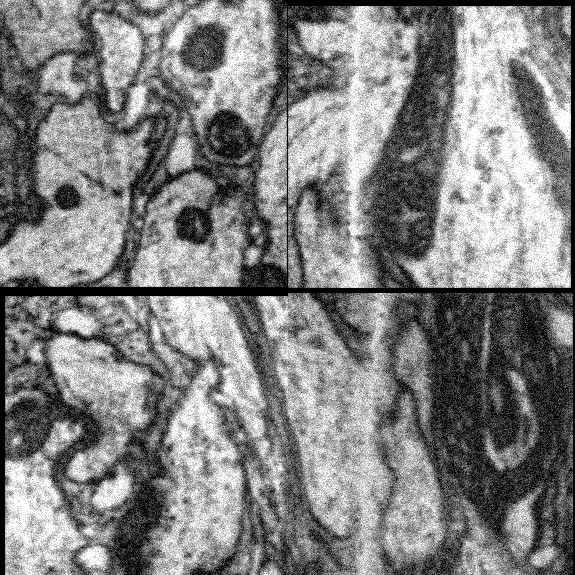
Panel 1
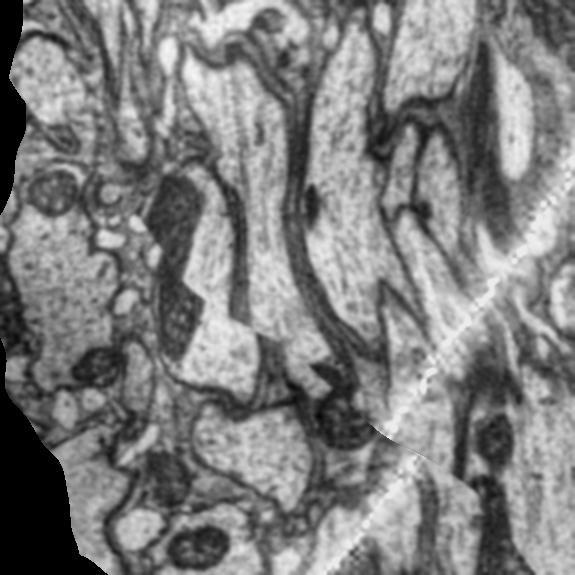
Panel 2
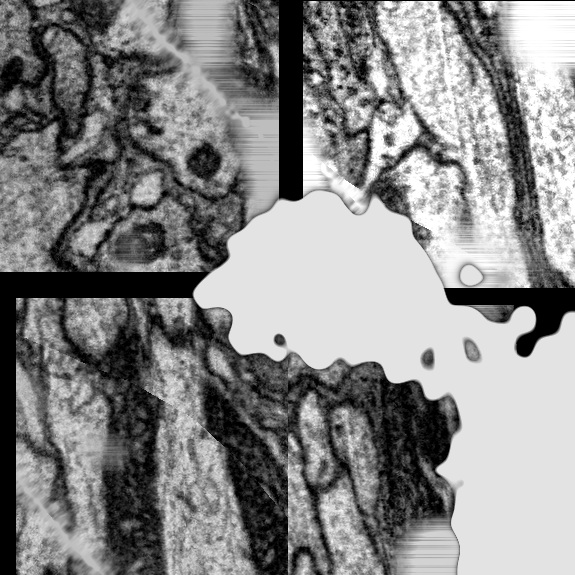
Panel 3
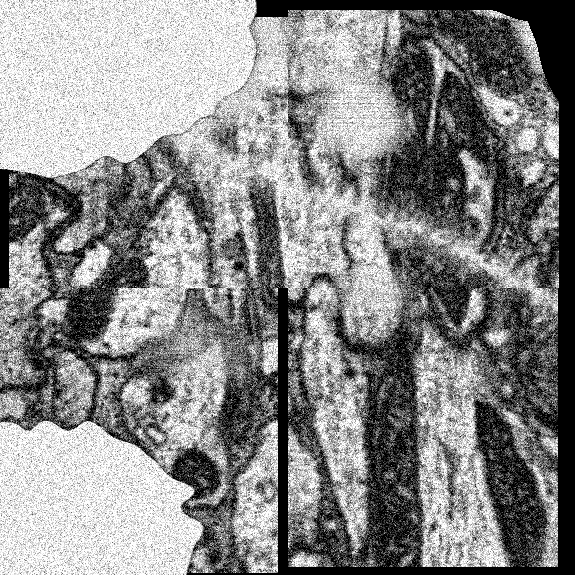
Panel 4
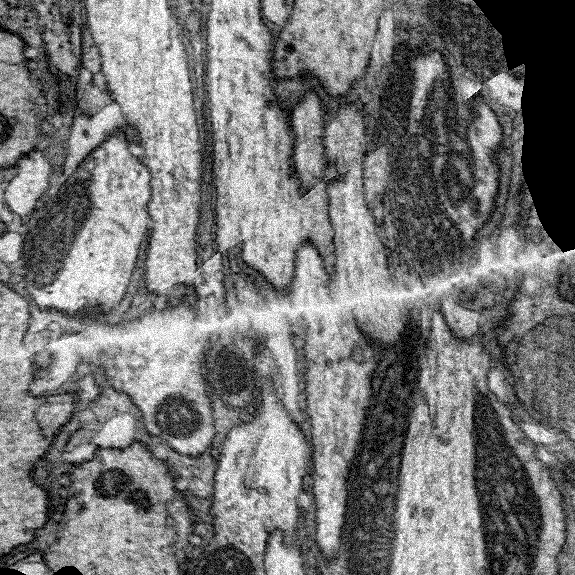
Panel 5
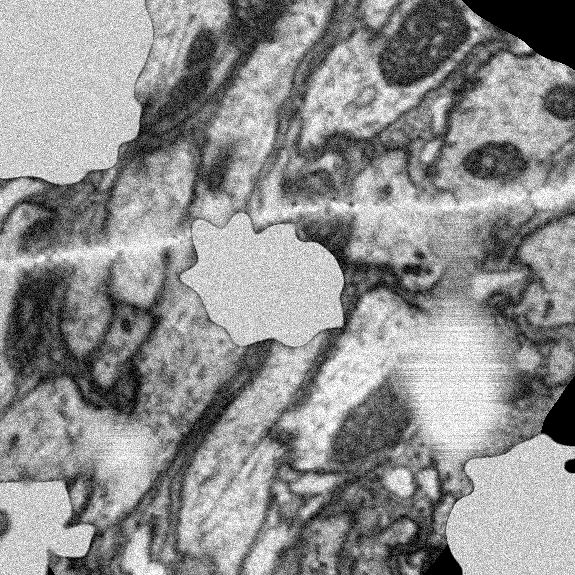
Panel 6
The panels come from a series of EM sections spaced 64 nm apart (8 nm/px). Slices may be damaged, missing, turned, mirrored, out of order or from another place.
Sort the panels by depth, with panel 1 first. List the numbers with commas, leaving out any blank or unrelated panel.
1, 4, 5, 3, 6, 2

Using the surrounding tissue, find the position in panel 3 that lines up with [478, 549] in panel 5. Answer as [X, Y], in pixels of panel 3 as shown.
[247, 541]

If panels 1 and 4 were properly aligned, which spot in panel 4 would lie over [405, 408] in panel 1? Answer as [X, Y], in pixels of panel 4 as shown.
[347, 184]

